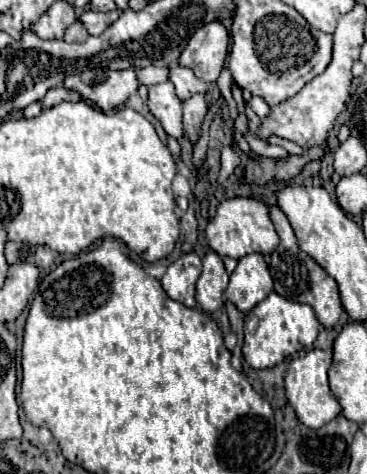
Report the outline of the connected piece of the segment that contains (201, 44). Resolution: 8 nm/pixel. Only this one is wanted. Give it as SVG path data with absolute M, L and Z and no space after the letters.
M220 21L202 25L186 43L178 63L194 71L202 81L214 83L224 67L228 53L228 31Z

